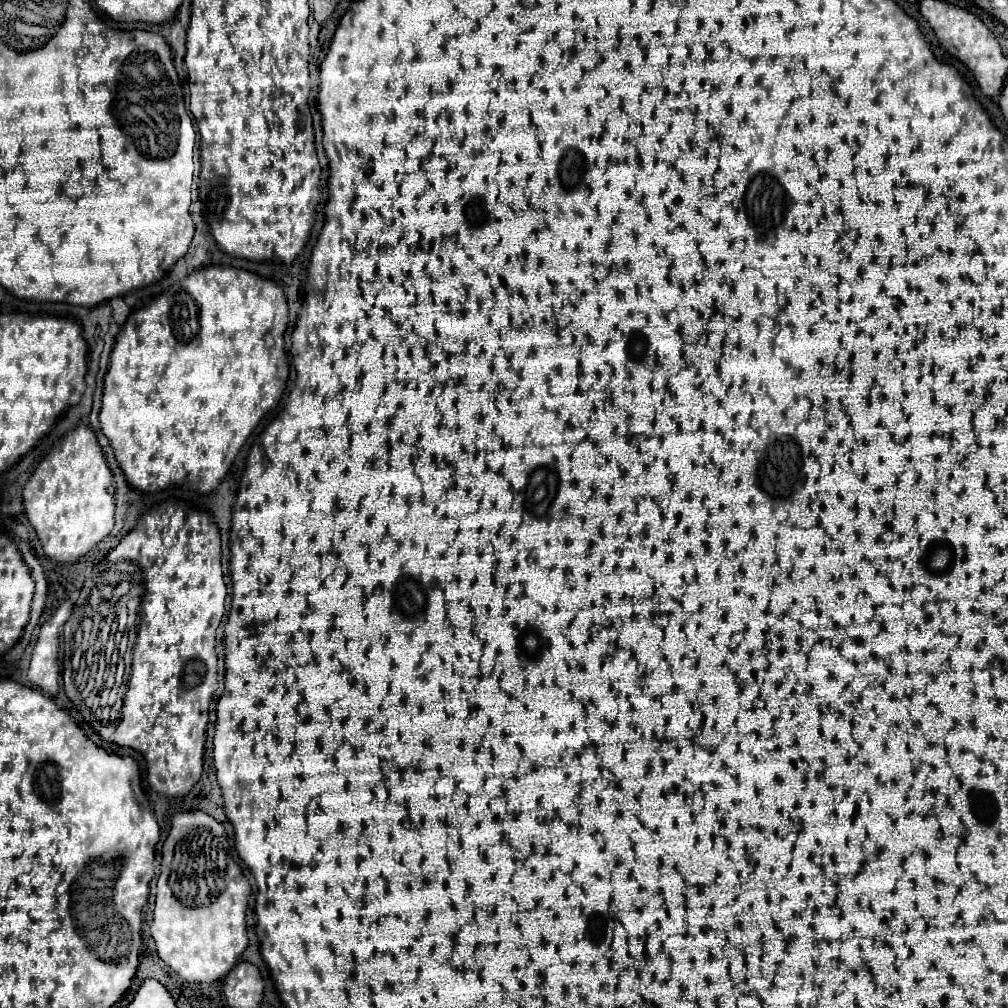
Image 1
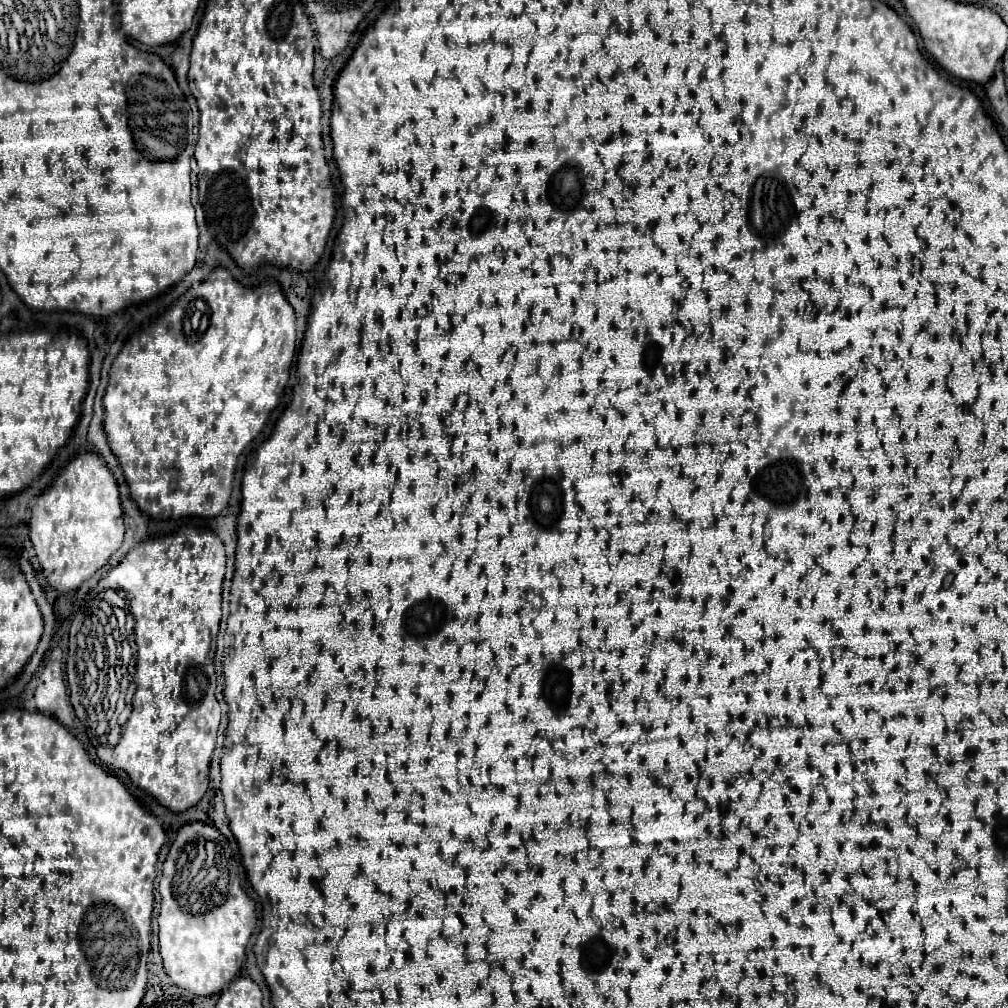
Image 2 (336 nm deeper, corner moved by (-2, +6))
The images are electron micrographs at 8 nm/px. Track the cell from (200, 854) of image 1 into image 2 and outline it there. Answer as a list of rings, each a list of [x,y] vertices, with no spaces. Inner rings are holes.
[[[201,822],[183,826],[163,864],[159,892],[159,950],[167,976],[195,996],[219,994],[239,974],[245,946],[257,924],[255,902],[241,888],[237,862],[225,836]]]

